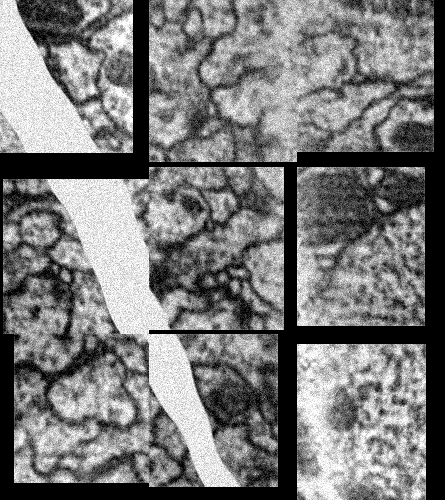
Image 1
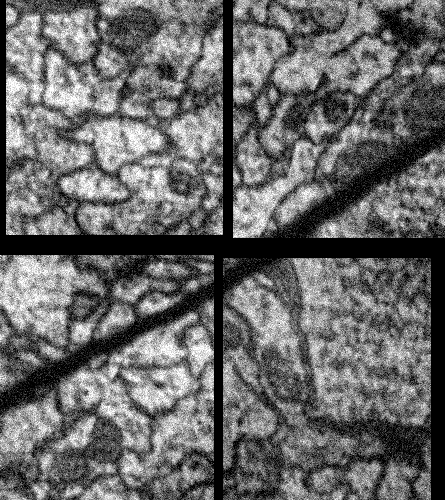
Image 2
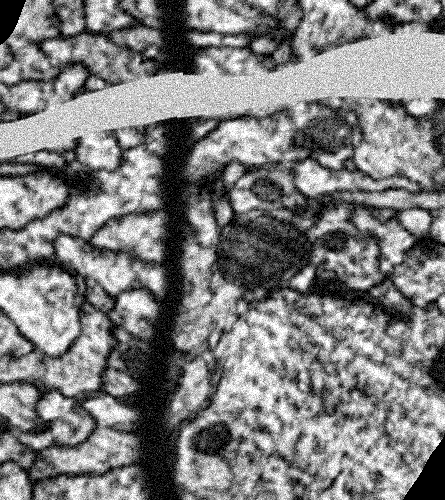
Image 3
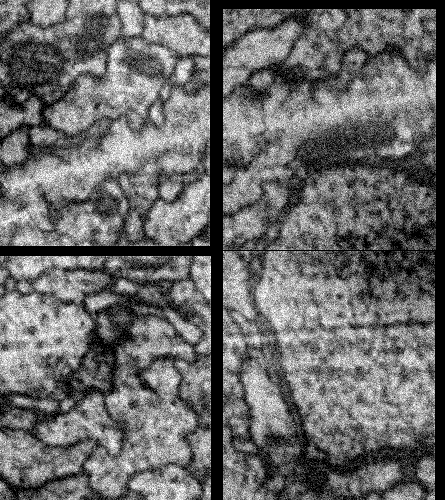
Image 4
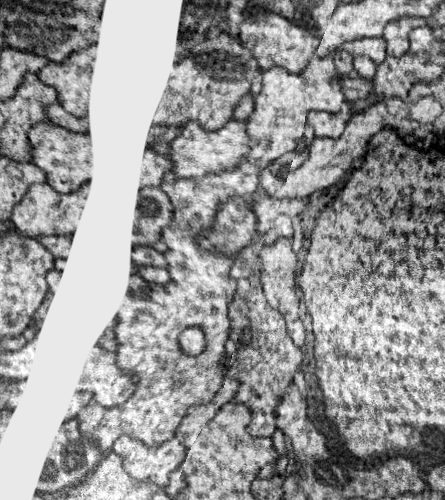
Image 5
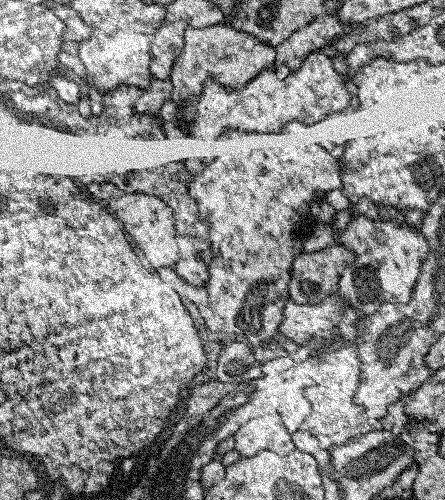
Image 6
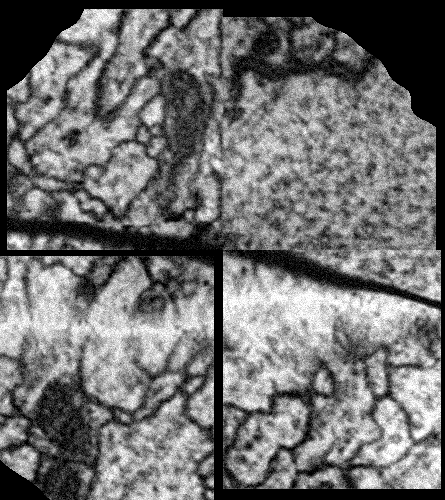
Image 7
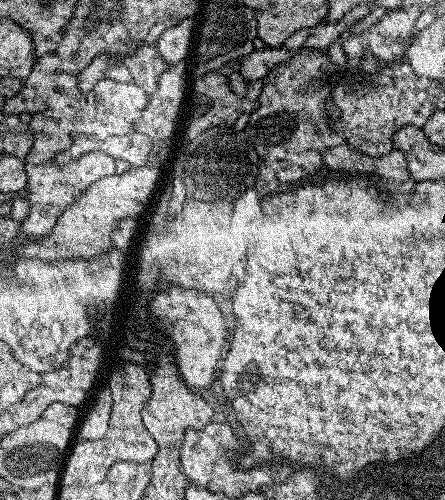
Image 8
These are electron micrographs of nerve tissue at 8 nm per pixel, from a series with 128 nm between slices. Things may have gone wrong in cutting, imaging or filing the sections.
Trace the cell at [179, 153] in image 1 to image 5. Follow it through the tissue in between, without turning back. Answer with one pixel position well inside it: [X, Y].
[197, 152]

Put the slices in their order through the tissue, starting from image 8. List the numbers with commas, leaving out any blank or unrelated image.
8, 3, 1, 2, 4, 5, 7, 6

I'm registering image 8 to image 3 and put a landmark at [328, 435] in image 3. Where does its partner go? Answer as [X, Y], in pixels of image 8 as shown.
[349, 319]

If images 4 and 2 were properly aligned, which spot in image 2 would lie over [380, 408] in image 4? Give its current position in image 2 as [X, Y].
[397, 376]

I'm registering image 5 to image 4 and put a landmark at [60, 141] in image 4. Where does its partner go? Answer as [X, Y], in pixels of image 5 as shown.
[64, 114]

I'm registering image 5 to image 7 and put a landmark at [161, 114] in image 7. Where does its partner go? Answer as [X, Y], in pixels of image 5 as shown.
[364, 69]

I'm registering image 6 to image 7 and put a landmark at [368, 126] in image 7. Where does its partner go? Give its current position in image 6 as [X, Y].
[7, 373]

